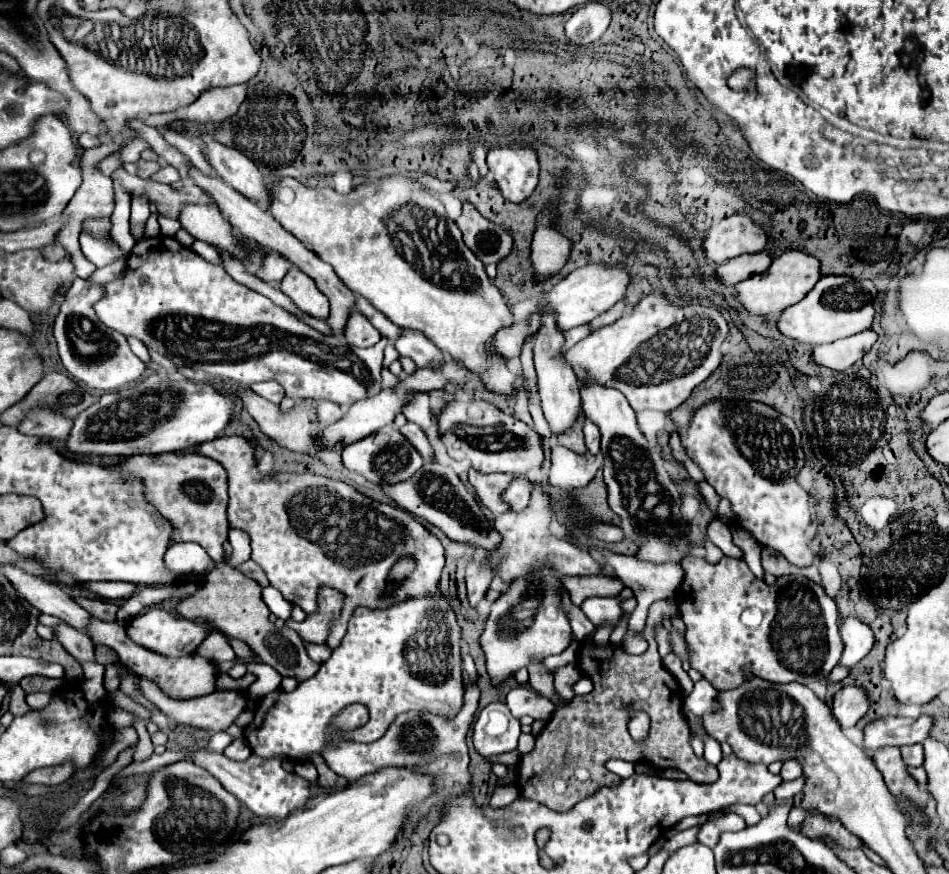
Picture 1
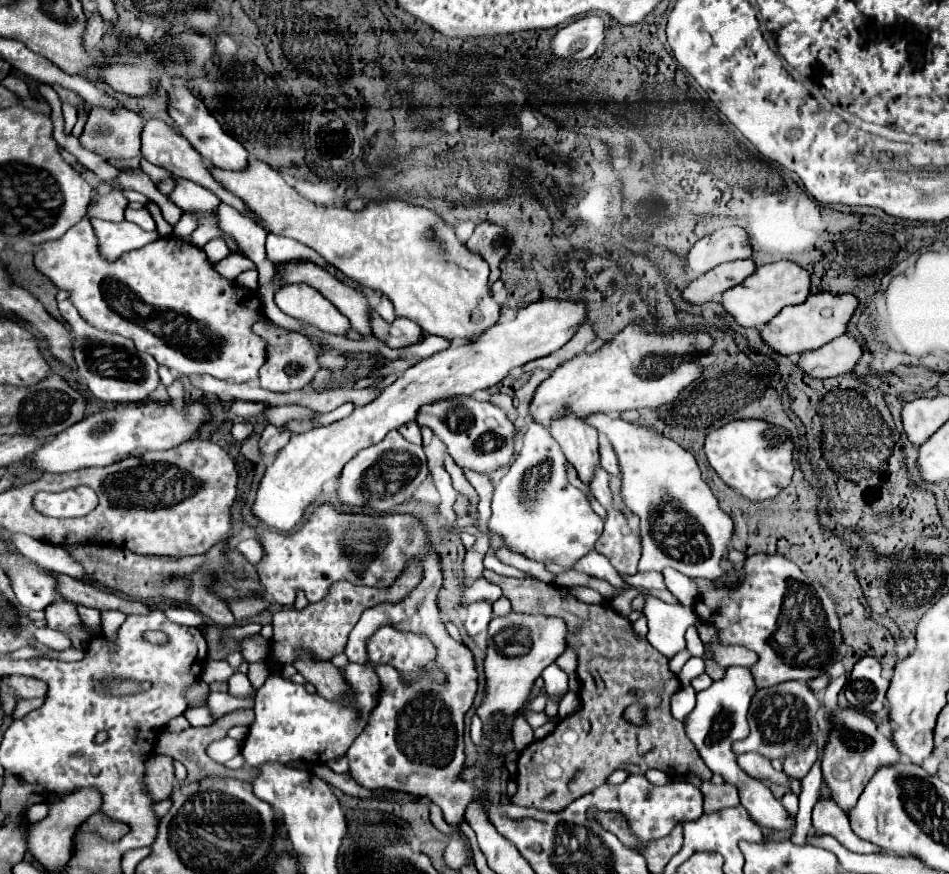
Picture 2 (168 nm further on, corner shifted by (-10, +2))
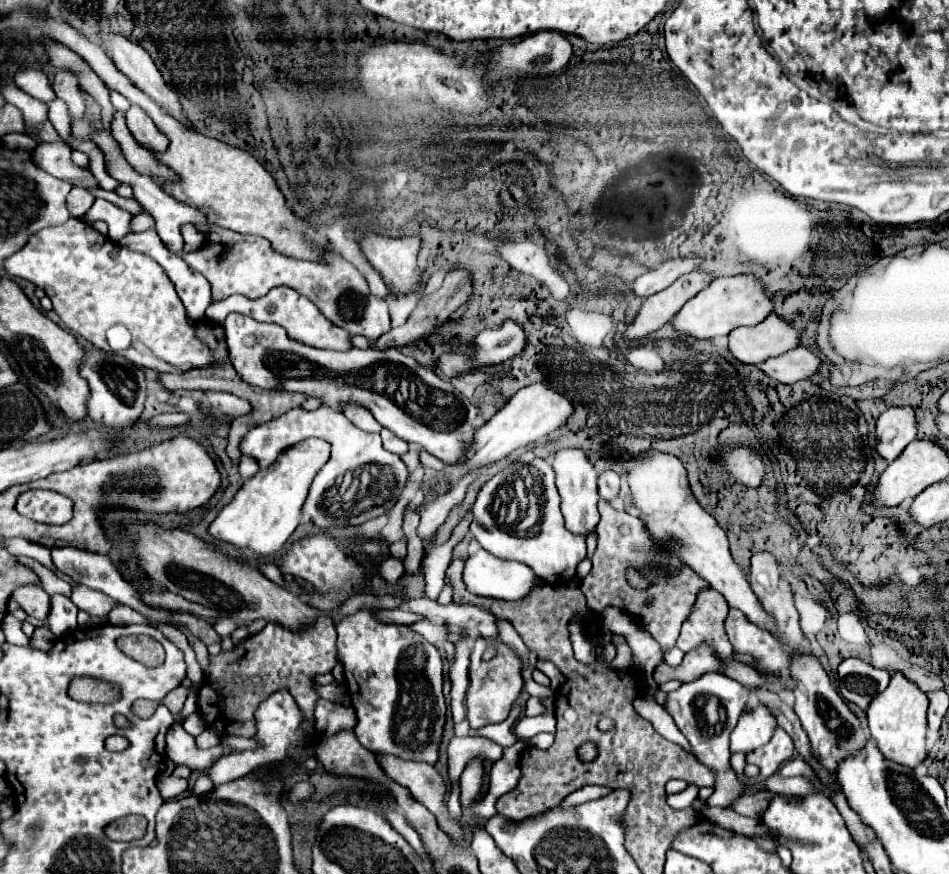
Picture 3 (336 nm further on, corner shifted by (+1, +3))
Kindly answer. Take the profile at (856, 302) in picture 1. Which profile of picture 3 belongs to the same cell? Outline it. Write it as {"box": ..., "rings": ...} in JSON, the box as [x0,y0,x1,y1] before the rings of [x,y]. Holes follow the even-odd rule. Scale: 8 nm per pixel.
{"box":[729,313,799,365],"rings":[[[775,313],[755,327],[739,327],[729,333],[729,353],[739,363],[745,363],[745,365],[757,365],[767,357],[777,357],[789,349],[795,349],[797,345],[799,345],[799,331],[793,329],[785,319],[777,317]]]}

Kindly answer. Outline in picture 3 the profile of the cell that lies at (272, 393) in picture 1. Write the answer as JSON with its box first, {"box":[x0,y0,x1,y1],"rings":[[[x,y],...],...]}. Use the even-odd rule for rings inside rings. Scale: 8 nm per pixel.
{"box":[225,313,477,463],"rings":[[[229,313],[225,323],[225,335],[227,335],[227,345],[229,345],[229,355],[235,371],[241,375],[241,379],[253,387],[261,389],[285,389],[293,393],[303,393],[303,395],[313,395],[313,399],[321,399],[325,407],[341,409],[341,403],[357,403],[373,413],[373,417],[389,431],[393,431],[397,437],[407,441],[409,445],[419,445],[437,459],[445,463],[457,463],[465,449],[473,441],[475,429],[471,427],[471,421],[477,415],[475,405],[459,393],[449,381],[439,379],[431,369],[423,367],[417,363],[413,357],[407,357],[399,353],[397,349],[351,349],[345,353],[337,351],[325,351],[325,349],[315,349],[309,345],[303,345],[299,341],[291,341],[285,333],[275,323],[259,323],[247,315],[241,313]]]}

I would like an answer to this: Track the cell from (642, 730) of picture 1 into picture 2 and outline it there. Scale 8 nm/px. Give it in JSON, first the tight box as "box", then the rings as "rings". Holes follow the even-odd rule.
{"box":[624,704,646,726],"rings":[[[632,704],[624,710],[624,718],[630,722],[630,724],[636,724],[636,726],[642,726],[646,724],[646,708],[642,704]]]}

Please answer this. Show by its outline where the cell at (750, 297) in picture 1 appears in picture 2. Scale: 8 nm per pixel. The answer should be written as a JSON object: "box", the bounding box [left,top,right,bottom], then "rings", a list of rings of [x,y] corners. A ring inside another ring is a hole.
{"box":[722,262,810,326],"rings":[[[772,262],[756,268],[756,272],[742,284],[730,288],[722,294],[722,306],[734,316],[740,326],[764,326],[768,324],[784,306],[802,304],[810,296],[810,274],[796,262]]]}

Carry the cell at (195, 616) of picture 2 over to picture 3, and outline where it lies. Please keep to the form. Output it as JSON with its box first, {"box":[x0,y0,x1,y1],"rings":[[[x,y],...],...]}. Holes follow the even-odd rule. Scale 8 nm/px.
{"box":[71,585,117,617],"rings":[[[79,585],[73,589],[71,601],[81,611],[87,611],[91,617],[105,617],[117,605],[117,601],[113,601],[111,597],[105,597],[103,593],[97,593],[85,585]]]}

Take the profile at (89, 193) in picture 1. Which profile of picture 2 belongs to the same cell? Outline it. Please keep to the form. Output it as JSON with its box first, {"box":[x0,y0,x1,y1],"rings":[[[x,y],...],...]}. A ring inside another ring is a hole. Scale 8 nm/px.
{"box":[86,190,128,222],"rings":[[[110,190],[104,196],[96,196],[96,200],[92,200],[88,204],[88,214],[86,218],[100,218],[100,220],[110,220],[110,222],[122,222],[124,220],[124,210],[128,206],[126,196],[120,190]]]}

